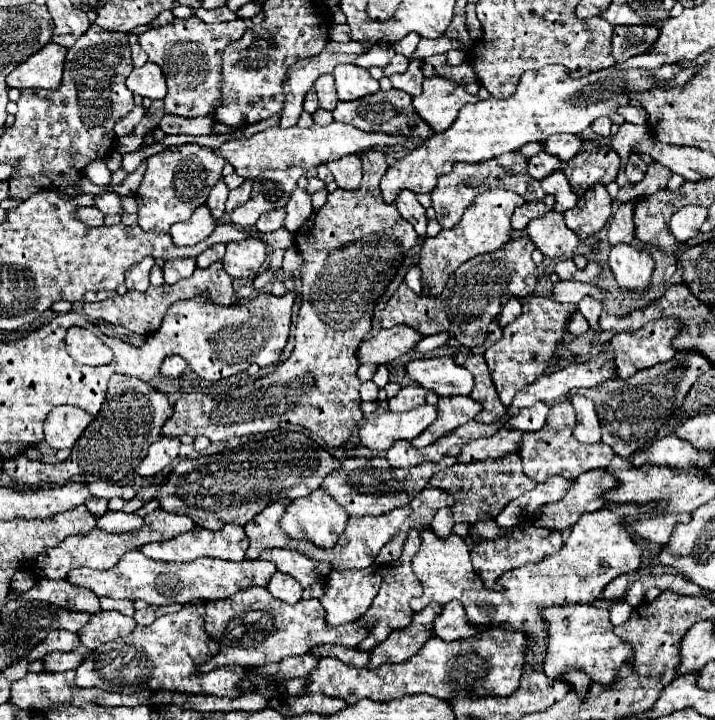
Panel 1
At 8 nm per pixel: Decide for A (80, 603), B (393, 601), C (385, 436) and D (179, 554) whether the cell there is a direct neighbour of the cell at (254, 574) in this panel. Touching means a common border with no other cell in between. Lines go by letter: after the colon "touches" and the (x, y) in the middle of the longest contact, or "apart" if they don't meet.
A: touches (83, 587)
B: apart
C: apart
D: touches (189, 560)

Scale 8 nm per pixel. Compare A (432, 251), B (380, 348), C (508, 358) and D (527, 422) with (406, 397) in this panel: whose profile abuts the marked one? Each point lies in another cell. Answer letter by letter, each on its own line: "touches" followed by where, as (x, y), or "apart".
A: apart
B: apart
C: apart
D: apart

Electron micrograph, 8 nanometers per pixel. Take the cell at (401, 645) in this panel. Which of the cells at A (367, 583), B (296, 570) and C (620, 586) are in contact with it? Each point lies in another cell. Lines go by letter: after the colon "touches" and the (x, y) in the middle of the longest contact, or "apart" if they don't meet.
A: apart
B: apart
C: apart

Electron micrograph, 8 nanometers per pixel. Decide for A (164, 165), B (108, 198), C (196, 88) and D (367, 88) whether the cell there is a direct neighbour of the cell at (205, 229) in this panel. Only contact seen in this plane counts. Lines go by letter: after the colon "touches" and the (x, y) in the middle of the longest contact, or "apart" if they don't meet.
A: touches (186, 219)
B: apart
C: apart
D: apart

